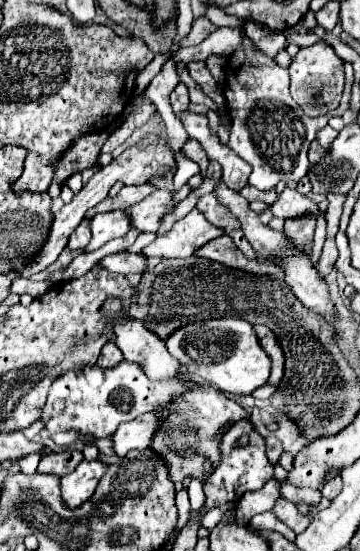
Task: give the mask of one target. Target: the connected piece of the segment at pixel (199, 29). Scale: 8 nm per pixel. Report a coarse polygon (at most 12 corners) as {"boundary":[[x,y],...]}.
{"boundary":[[209,19],[193,21],[189,37],[179,45],[199,45],[217,27]]}

